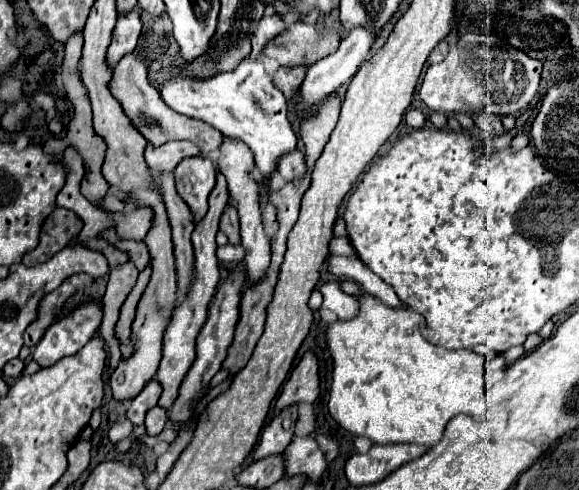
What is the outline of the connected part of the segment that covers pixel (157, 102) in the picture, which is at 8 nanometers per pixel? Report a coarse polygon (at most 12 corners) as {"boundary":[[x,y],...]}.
{"boundary":[[133,53],[111,91],[149,143],[189,139],[217,159],[225,135],[169,109]]}

